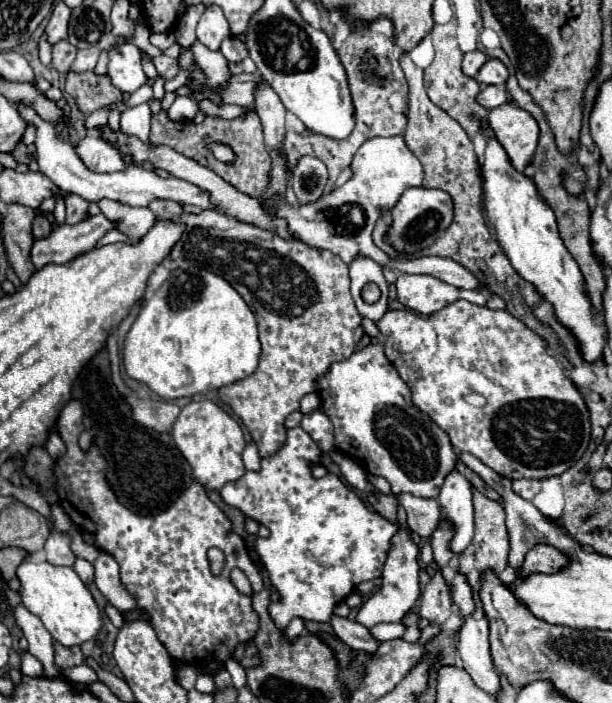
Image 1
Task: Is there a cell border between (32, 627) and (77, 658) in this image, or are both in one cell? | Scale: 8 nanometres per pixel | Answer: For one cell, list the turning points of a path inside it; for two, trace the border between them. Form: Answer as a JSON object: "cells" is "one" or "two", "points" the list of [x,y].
{"cells":"two","points":[[54,642],[54,654],[56,664],[57,667],[60,667],[62,670]]}

